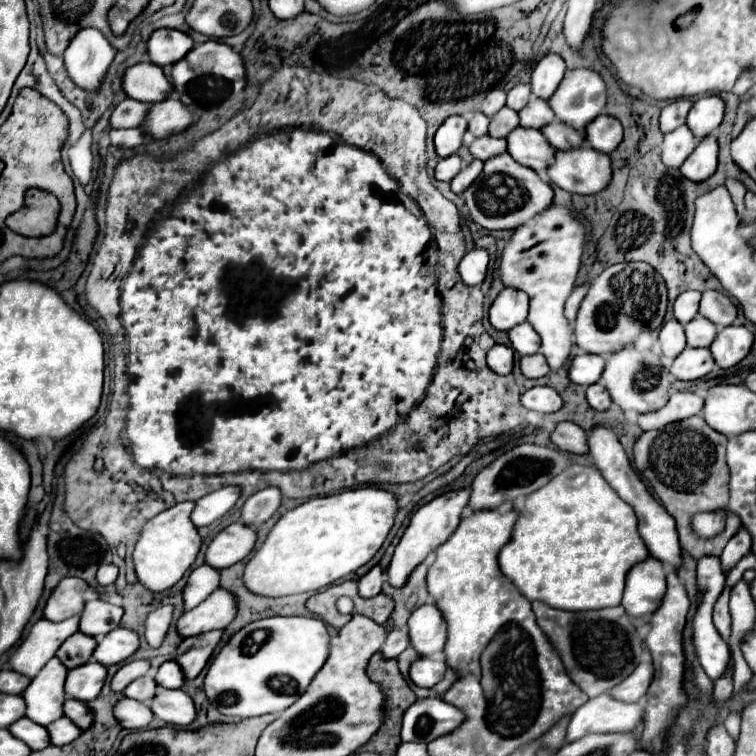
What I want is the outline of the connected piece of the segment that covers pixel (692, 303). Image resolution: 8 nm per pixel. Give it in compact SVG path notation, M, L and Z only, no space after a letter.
M684 291L676 303L674 303L674 317L680 321L680 323L690 323L696 315L698 315L698 303L700 303L700 293L696 291Z

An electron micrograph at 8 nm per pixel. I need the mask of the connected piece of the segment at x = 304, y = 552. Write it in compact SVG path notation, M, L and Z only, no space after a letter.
M360 487L308 499L292 511L286 511L272 527L244 569L244 583L250 591L266 597L324 589L354 573L376 555L394 525L398 509L400 499L380 487Z

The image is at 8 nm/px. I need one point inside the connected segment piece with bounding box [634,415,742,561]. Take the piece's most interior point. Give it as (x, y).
(685, 463)

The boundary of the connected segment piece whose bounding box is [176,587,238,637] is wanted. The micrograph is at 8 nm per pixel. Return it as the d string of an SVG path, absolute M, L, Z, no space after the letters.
M216 589L206 601L202 601L192 611L186 611L176 627L182 637L200 635L212 629L224 629L238 615L236 595L228 589Z

